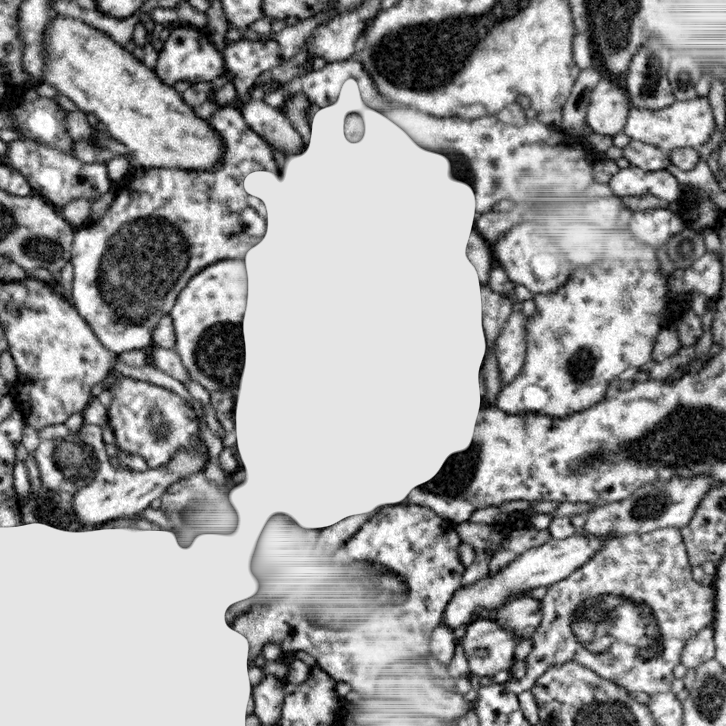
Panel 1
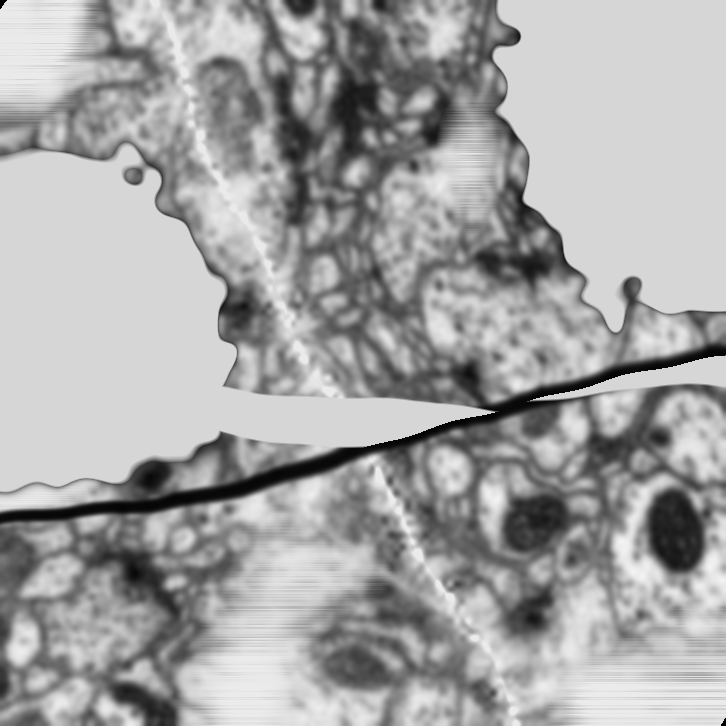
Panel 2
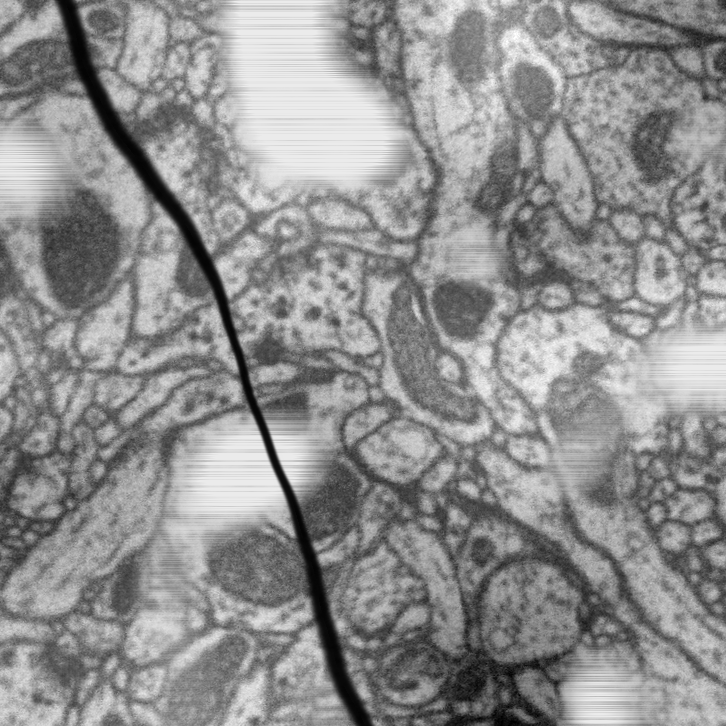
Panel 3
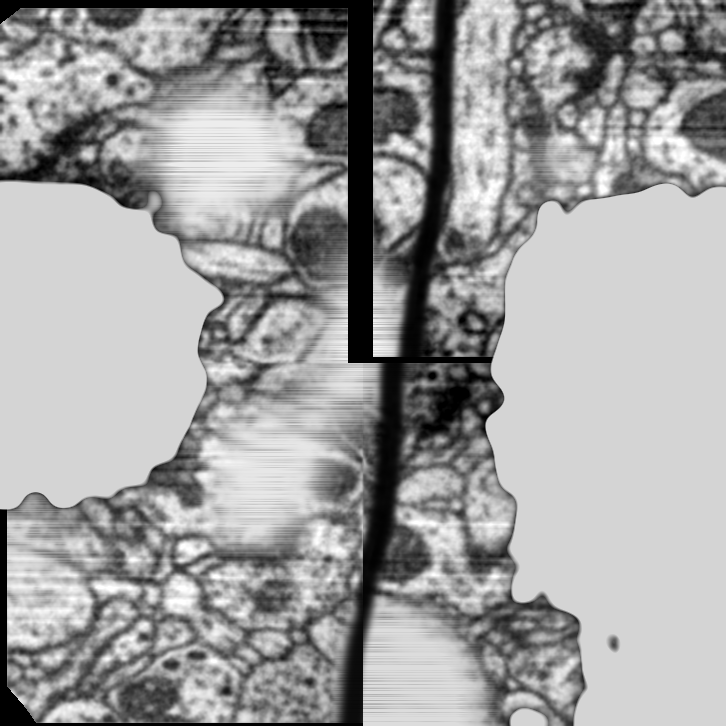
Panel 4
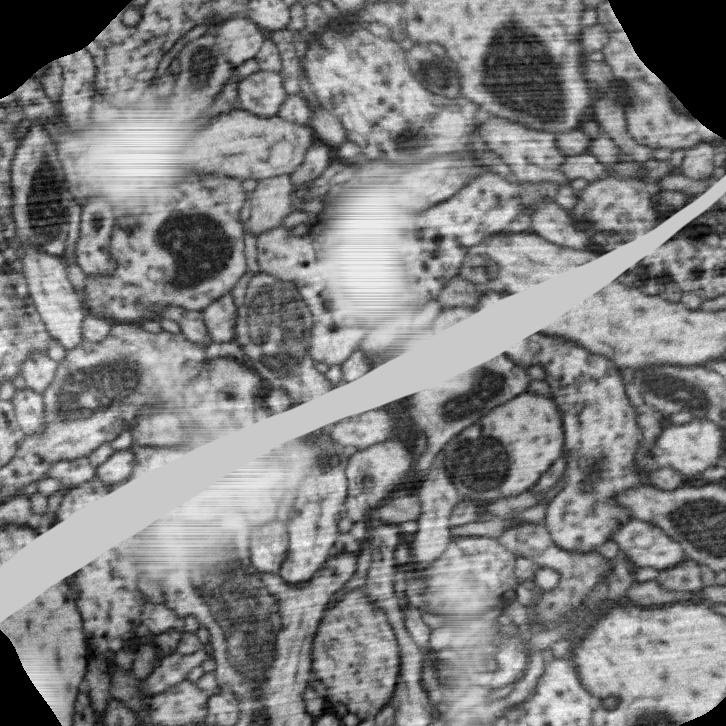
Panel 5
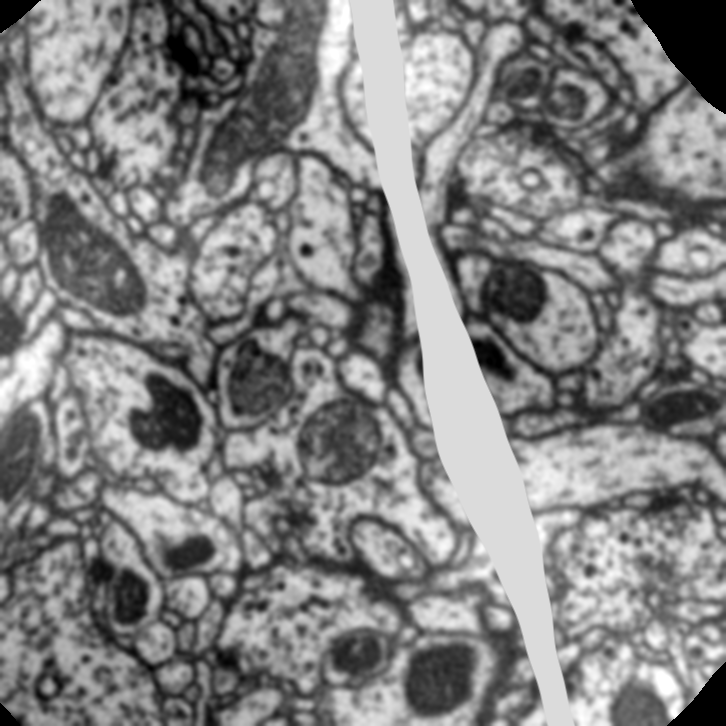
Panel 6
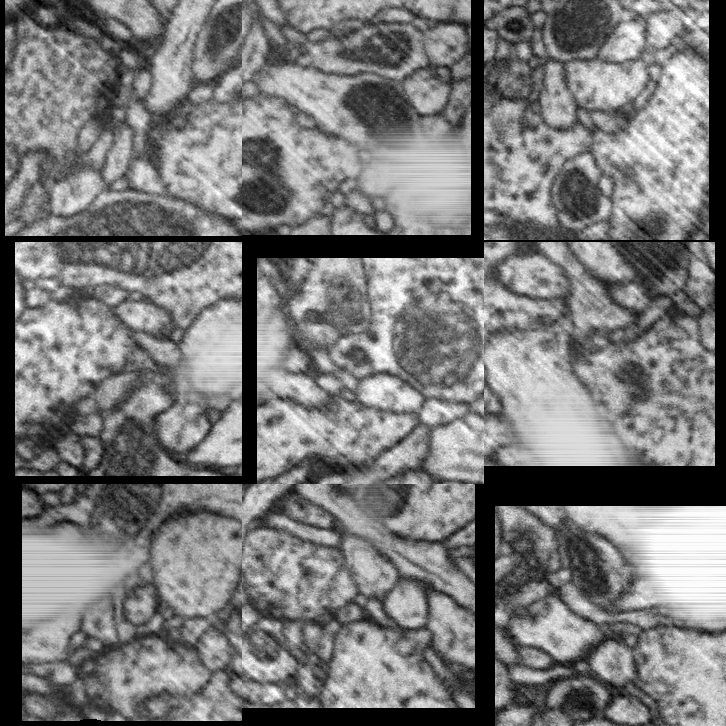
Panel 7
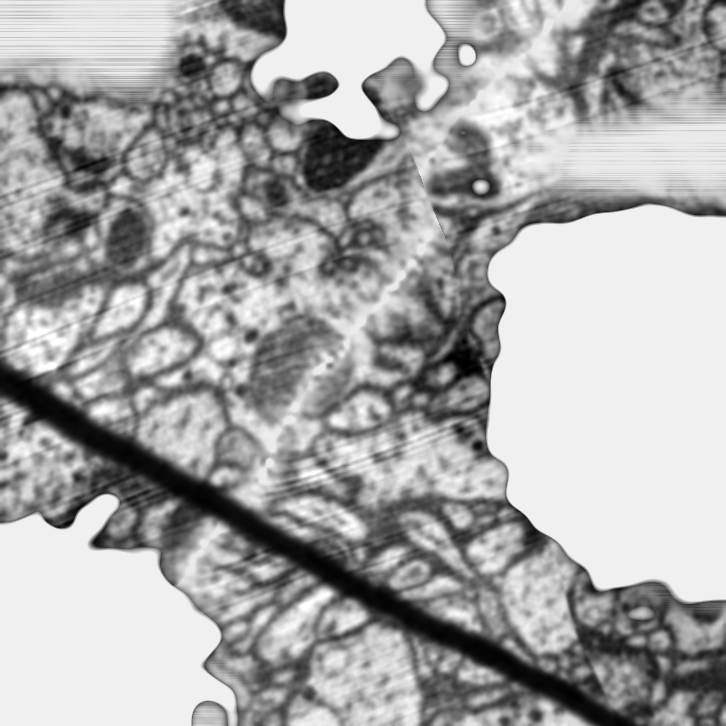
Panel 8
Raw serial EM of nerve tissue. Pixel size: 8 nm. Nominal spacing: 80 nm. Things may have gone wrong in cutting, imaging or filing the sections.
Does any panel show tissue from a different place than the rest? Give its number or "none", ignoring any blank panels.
2

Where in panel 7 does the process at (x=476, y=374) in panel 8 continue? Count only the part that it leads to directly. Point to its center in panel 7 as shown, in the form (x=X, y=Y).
(x=302, y=388)

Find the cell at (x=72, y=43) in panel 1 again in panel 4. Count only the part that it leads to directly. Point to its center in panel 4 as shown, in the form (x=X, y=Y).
(x=467, y=96)

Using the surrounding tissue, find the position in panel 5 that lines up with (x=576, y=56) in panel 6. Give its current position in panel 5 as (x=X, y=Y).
(x=480, y=704)

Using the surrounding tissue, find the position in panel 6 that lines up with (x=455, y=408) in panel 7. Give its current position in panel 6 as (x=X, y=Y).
(x=404, y=412)

